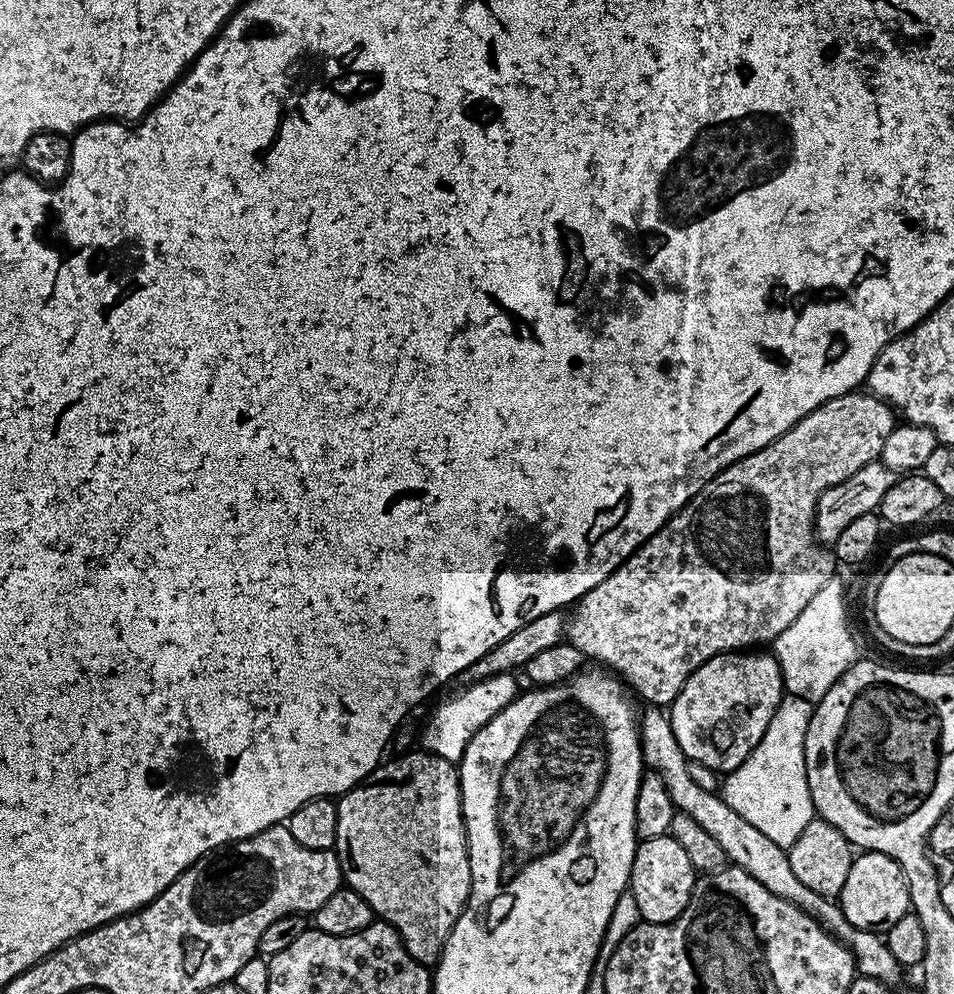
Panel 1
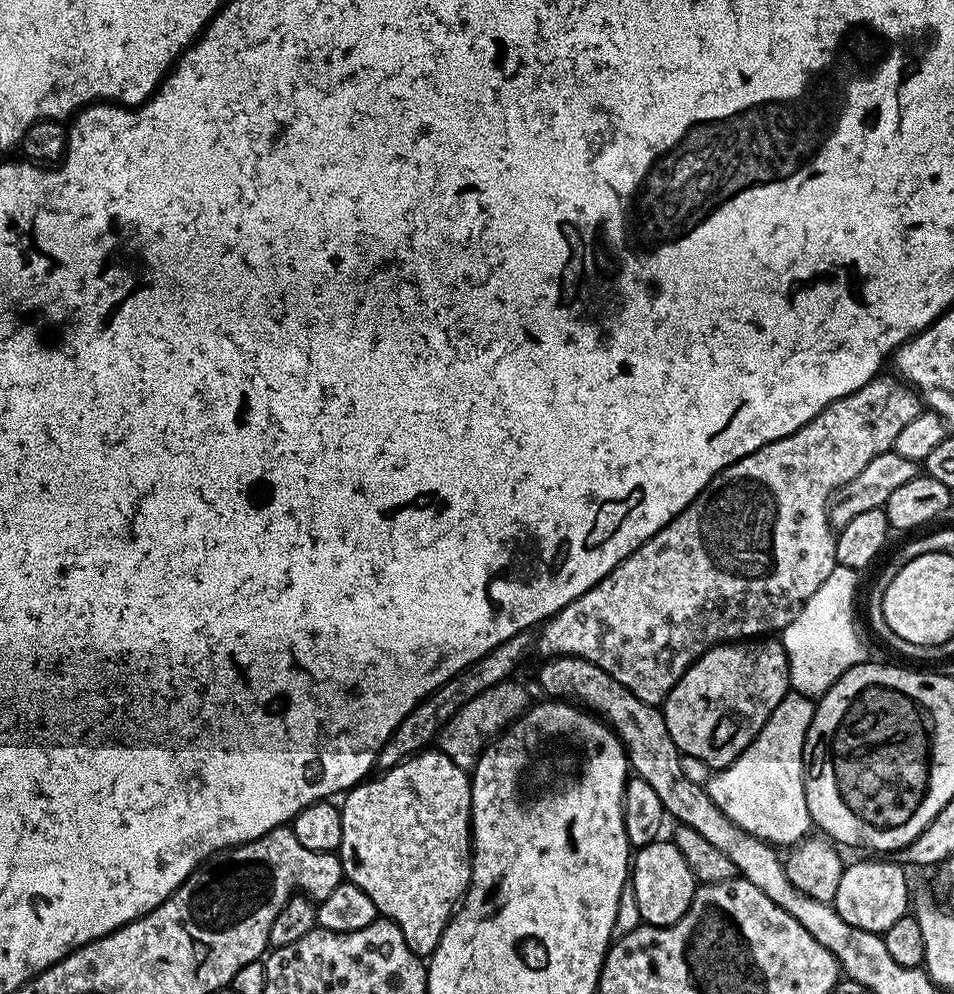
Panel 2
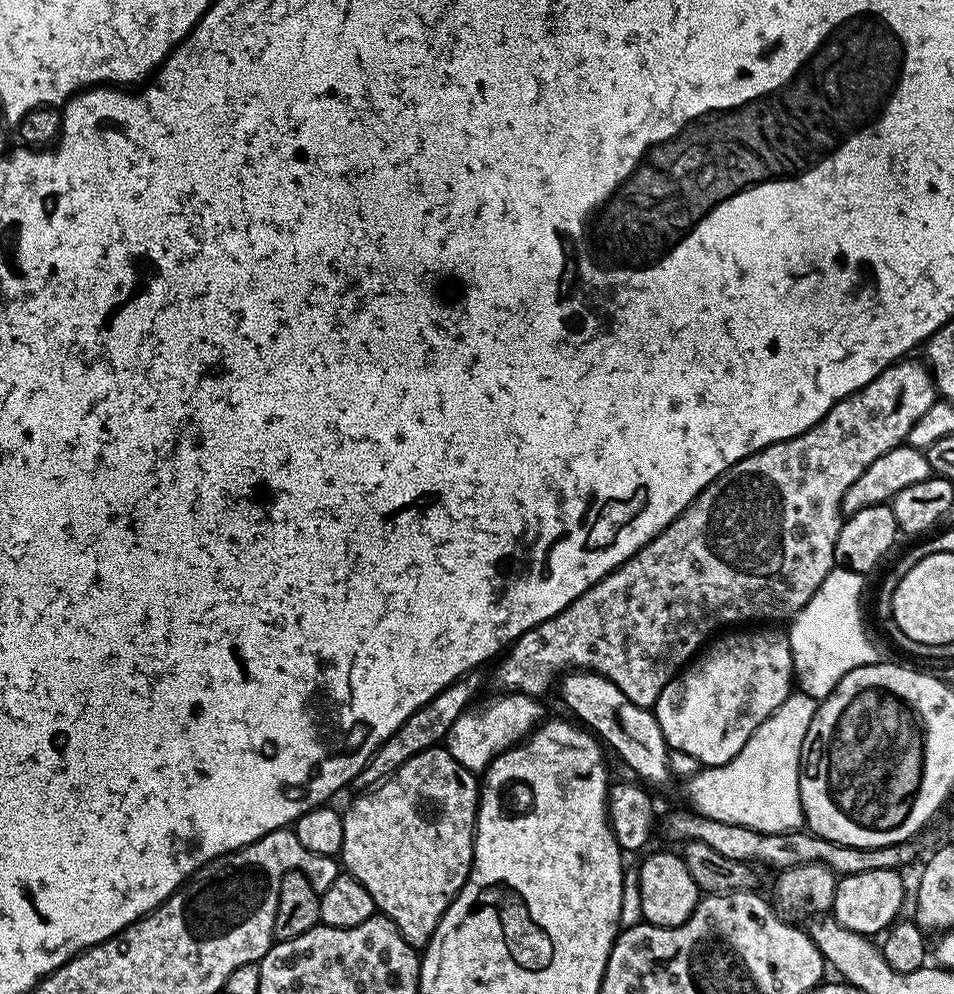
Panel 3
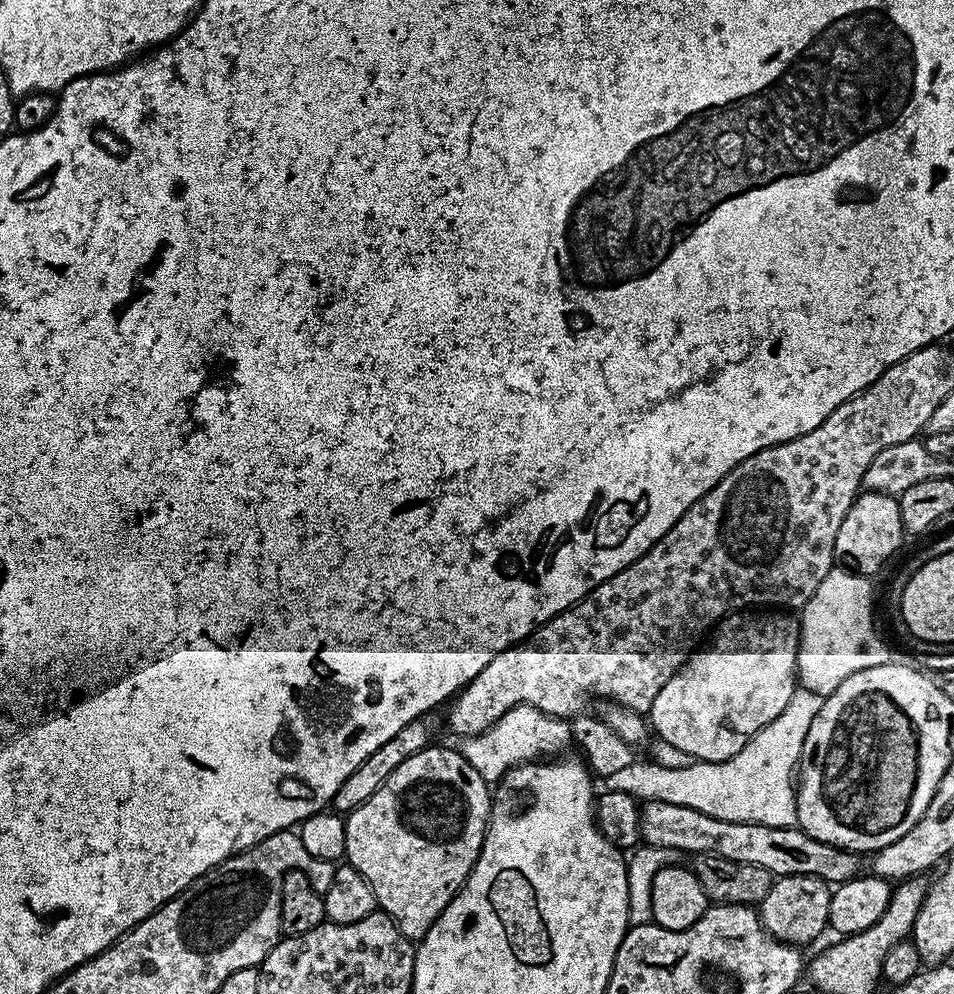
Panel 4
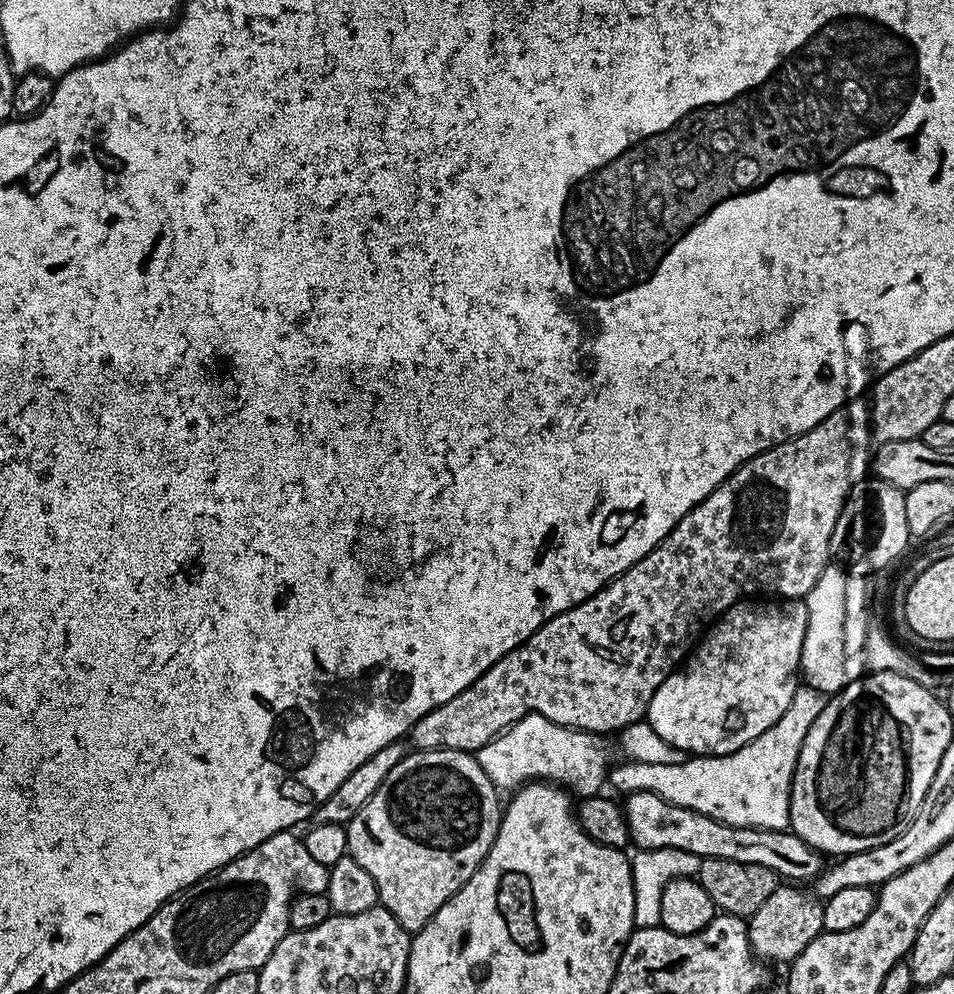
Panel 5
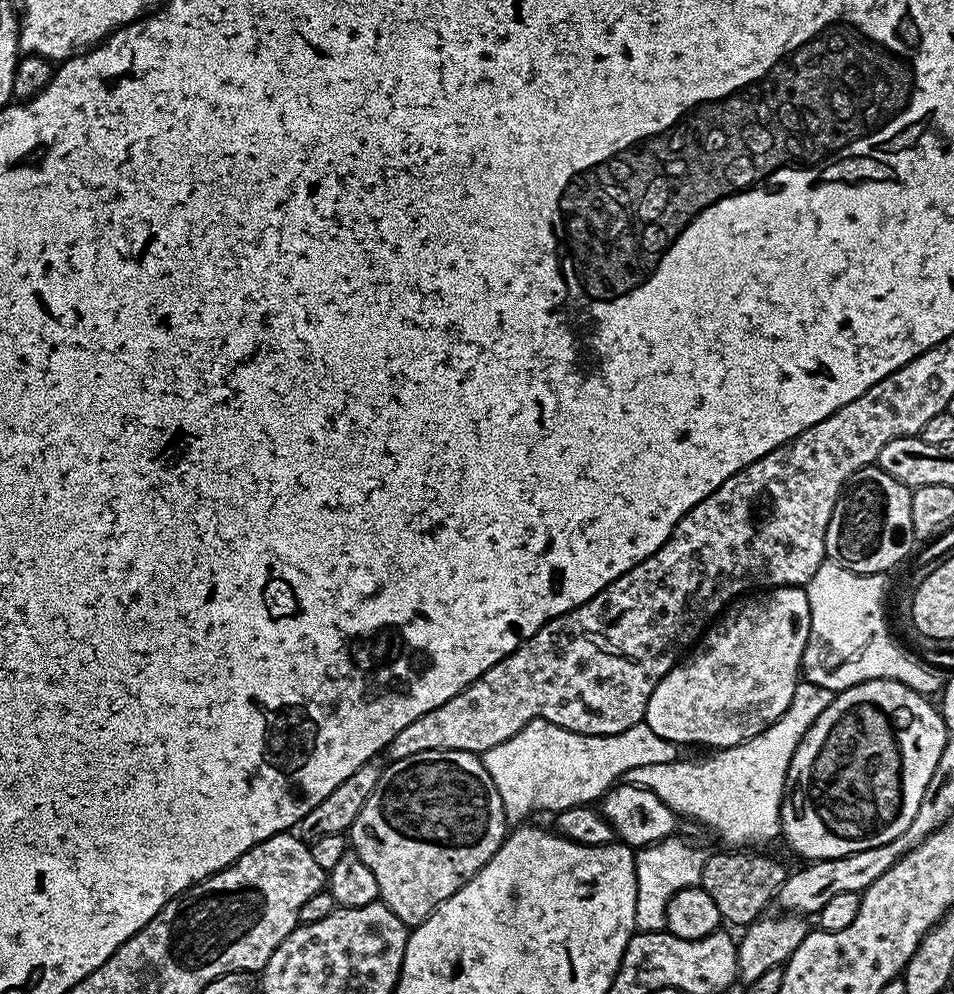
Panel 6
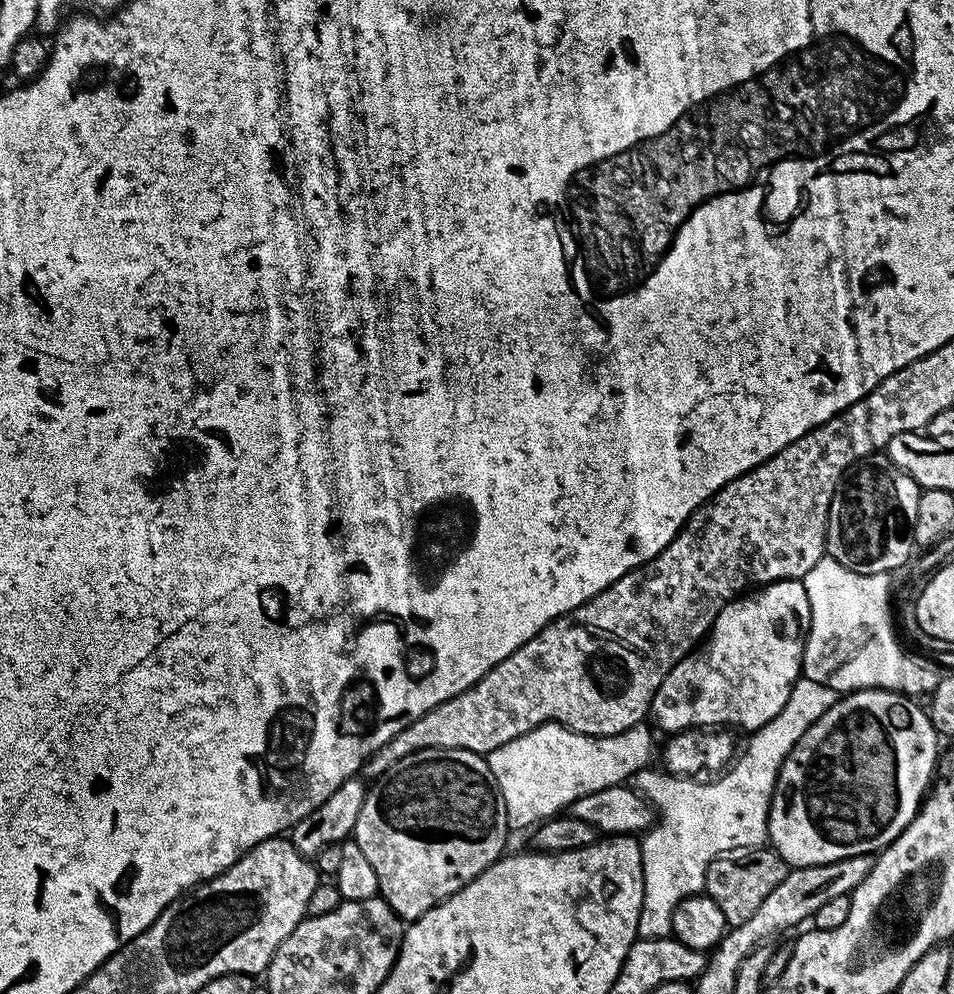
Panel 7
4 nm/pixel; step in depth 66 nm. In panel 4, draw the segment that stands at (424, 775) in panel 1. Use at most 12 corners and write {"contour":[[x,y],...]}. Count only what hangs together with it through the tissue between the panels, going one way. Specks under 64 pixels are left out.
{"contour":[[463,751],[406,758],[347,813],[344,855],[420,941],[492,813]]}

